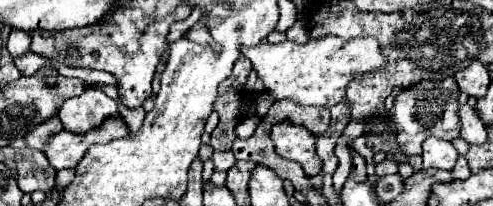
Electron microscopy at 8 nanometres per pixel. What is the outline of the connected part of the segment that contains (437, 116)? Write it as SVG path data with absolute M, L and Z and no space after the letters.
M447 77L439 83L427 83L421 81L415 87L407 89L407 99L409 99L409 117L411 117L411 125L415 127L413 131L403 131L409 133L413 137L401 137L401 129L397 129L397 143L403 147L403 151L407 155L421 155L421 143L425 141L427 135L435 135L439 139L455 139L459 137L459 117L457 117L457 97L459 97L459 89L453 77Z

